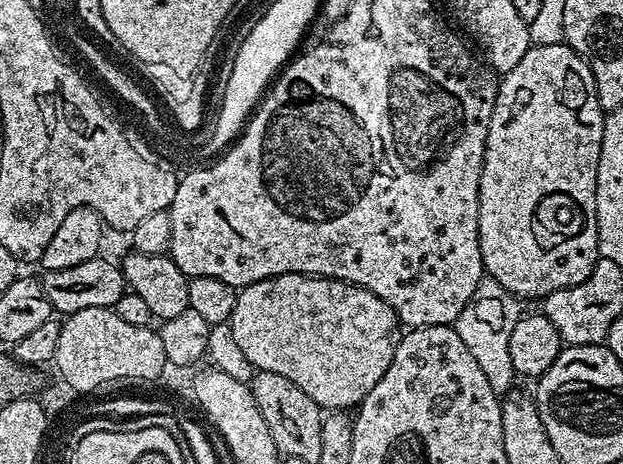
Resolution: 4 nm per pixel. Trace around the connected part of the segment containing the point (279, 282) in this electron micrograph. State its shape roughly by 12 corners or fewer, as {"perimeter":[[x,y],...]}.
{"perimeter":[[280,274],[240,287],[254,368],[325,412],[360,406],[399,341],[362,286]]}

